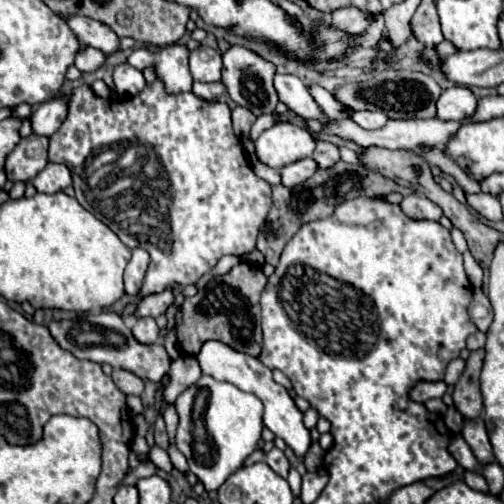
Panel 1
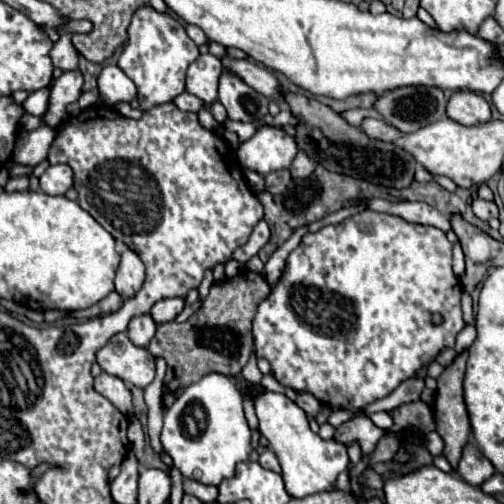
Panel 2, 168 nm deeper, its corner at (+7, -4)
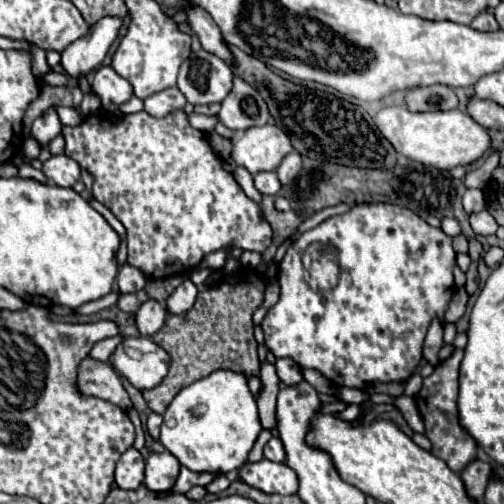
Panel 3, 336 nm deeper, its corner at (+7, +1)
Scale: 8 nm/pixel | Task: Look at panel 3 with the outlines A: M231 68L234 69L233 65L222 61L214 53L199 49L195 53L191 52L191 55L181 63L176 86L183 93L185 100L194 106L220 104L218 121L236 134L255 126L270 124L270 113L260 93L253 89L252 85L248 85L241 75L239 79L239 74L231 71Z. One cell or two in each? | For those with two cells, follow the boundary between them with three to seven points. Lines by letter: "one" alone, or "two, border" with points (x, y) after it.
A: two, border (236, 74), (232, 79), (231, 88), (220, 103)

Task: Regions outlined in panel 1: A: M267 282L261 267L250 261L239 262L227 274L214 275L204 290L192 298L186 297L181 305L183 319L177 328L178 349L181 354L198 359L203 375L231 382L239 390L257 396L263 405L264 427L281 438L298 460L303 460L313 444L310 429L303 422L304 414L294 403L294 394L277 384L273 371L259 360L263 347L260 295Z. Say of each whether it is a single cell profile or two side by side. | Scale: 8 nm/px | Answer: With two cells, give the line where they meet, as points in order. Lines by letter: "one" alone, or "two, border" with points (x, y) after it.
A: two, border (196, 356), (206, 341), (216, 339), (236, 351), (258, 357)

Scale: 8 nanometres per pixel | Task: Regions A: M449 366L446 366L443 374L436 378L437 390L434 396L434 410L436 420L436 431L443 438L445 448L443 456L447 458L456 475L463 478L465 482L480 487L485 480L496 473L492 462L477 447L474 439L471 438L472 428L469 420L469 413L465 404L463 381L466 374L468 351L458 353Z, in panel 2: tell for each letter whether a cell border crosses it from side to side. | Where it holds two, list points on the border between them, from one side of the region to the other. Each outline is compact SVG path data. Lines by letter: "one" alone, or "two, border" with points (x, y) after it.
A: two, border (471, 438), (463, 447), (456, 468)

